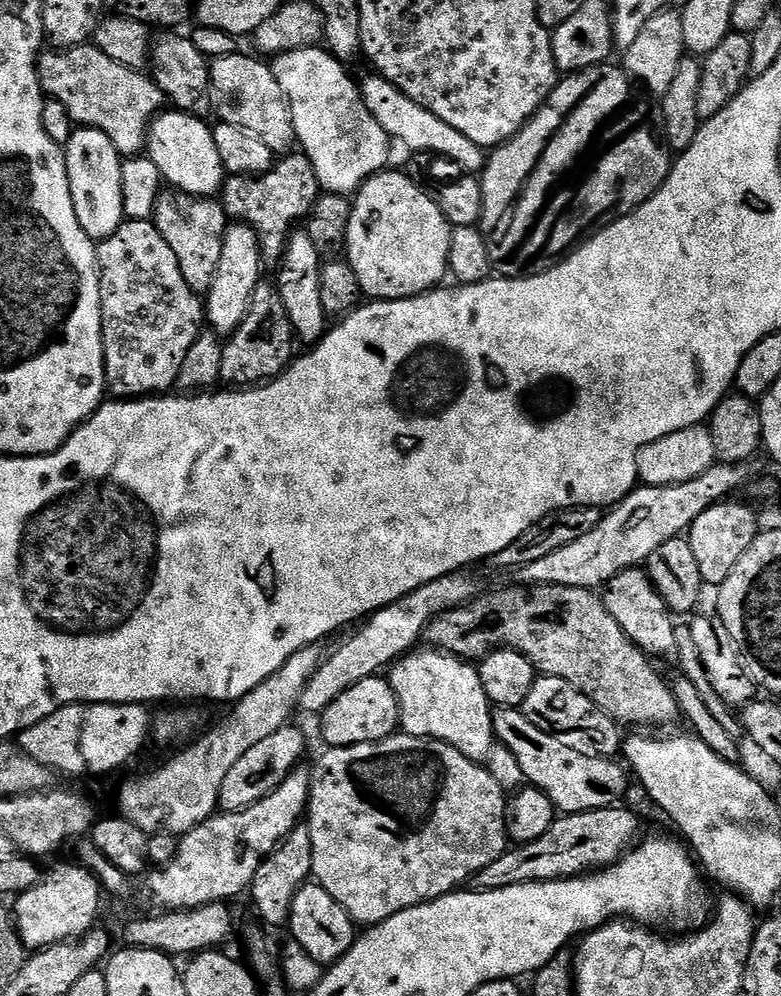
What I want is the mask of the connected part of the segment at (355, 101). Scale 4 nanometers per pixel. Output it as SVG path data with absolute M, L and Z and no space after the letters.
M320 46L282 52L273 60L270 67L292 110L299 147L313 164L325 193L355 194L370 177L389 167L390 137L365 108L341 61Z

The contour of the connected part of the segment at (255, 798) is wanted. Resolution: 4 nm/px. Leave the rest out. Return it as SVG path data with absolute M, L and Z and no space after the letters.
M285 726L270 734L270 738L262 738L258 746L246 750L238 762L226 774L226 782L222 782L220 791L220 812L241 812L254 806L262 798L266 798L288 775L301 763L300 755L304 752L304 736L293 726Z

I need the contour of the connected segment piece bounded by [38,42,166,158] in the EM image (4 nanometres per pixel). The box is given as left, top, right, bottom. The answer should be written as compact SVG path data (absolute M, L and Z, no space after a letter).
M90 42L67 50L51 51L45 51L38 60L40 90L45 97L58 101L68 111L68 117L77 125L96 128L102 134L106 134L121 157L131 158L143 153L146 148L148 129L166 104L166 97L155 80L149 78L143 71L122 66L114 62L114 58L106 58L106 54L102 54Z

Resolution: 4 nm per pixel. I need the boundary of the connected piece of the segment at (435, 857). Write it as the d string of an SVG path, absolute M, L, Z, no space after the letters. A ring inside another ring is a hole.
M393 734L373 744L329 749L316 768L311 769L312 814L322 818L319 826L307 827L313 840L312 871L317 877L334 874L342 888L352 890L356 886L358 902L363 907L354 914L357 925L381 924L402 910L447 896L508 851L504 788L498 786L487 767L466 758L454 746L441 740ZM326 827L344 838L337 842L322 840Z

